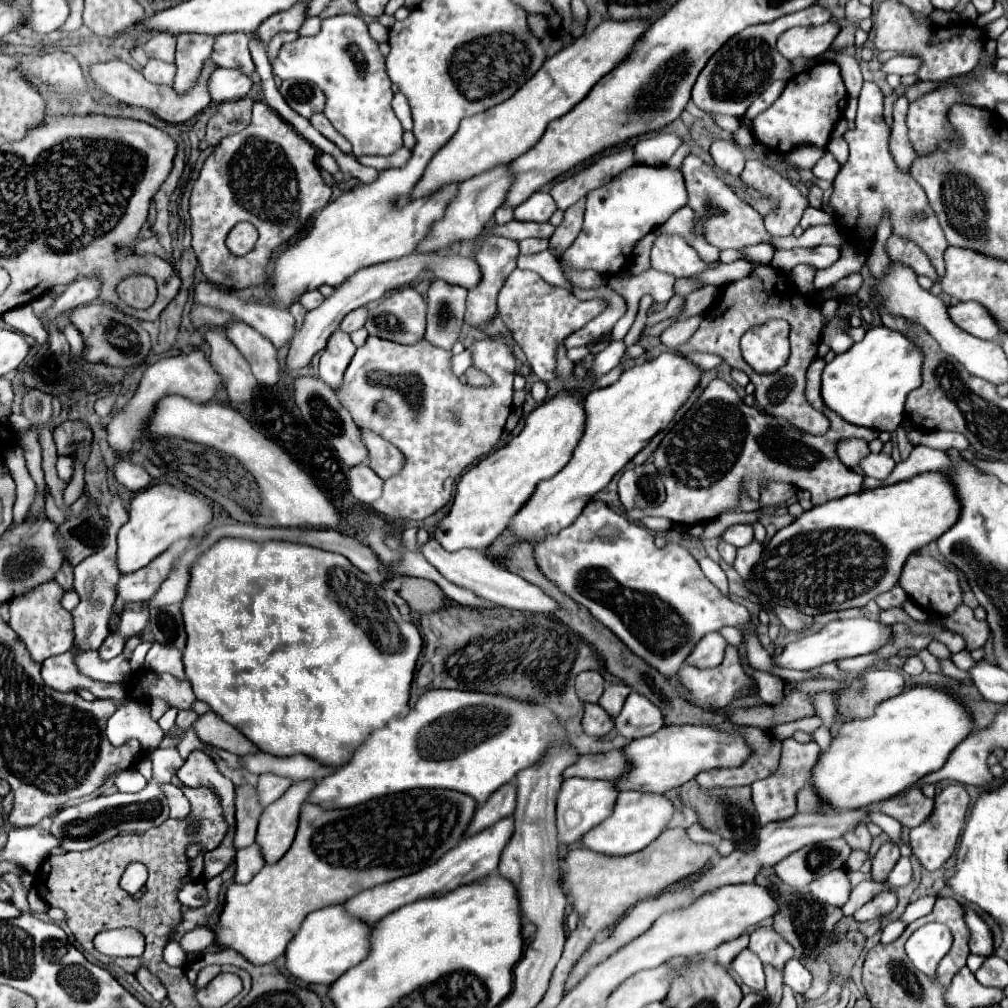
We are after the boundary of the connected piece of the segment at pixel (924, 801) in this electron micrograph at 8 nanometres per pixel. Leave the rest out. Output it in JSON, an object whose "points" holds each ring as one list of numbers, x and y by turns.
{"points":[[910,787,906,793,900,795,900,803,894,803,894,797,880,801,876,807,878,811,898,819,904,827,918,827,922,825,928,817,930,811,934,811,934,801,924,797,918,787]]}

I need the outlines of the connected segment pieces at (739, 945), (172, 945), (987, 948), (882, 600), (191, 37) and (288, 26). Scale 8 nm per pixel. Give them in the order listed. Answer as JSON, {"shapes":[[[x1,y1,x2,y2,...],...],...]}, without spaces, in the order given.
{"shapes":[[[744,933,744,935,738,937,738,939,732,939,732,941,728,941,728,943,722,943,722,945,714,951,714,959,716,959,716,963,722,963,722,967,730,967,732,959,738,955,738,951,742,951,742,949,746,949,746,947,748,947,748,935]],[[170,941,164,949,164,961,172,967,184,967,186,965,186,953,182,951,178,941]],[[966,909,966,925,970,929,970,951,974,955,982,955,982,957,990,957,994,947,992,947,992,931,986,925,986,921,982,921,974,911]],[[894,587,894,589,890,589,890,591,886,591,886,593,882,593,882,595,878,595,876,597,876,603,878,603,878,607,880,609,890,609,890,607,902,607,902,603,906,601,906,593,902,591,902,587]],[[178,33,178,49,176,49,176,79,174,79,174,91,178,95,184,95,194,87,204,61,212,53,214,35,202,35,202,33]],[[308,1,306,3,298,3,294,5,292,9,288,11,282,11,278,15,272,15,270,19,266,19,260,27,258,27,258,35,260,39,268,45,270,39,276,35,276,33,282,33,282,31,298,31,304,23,304,9,306,9]]]}

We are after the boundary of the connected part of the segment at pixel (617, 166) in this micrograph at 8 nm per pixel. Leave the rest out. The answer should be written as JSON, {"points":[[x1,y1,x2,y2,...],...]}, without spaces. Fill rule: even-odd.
{"points":[[624,149,620,153,600,157,596,163,574,173,572,177,564,179,562,183,554,183,550,189,550,195,556,201,558,209,566,211,578,199,586,197,592,189,608,183,608,179,614,179,620,171,626,171,634,163,636,163,634,149]]}

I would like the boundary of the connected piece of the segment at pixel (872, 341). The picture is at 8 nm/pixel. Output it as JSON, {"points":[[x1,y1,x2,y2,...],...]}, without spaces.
{"points":[[872,325,860,343,824,367,822,399,848,423,874,431,896,431,904,419,904,399,922,383,922,351,900,331]]}

